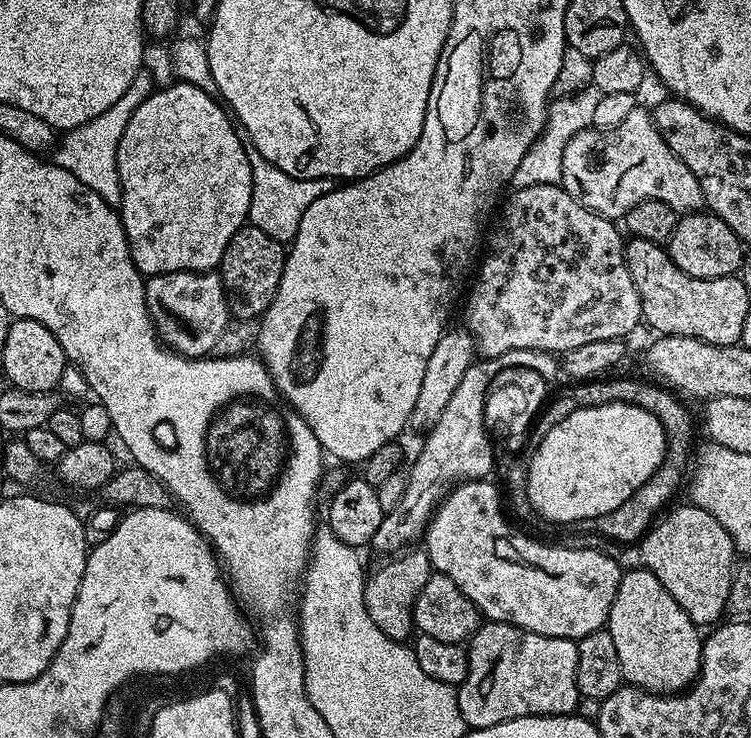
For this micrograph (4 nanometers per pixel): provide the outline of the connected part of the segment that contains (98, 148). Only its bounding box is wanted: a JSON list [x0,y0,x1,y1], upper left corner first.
[54,70,154,205]

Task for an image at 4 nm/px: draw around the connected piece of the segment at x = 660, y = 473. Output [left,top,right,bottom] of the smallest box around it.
[576,376,694,545]

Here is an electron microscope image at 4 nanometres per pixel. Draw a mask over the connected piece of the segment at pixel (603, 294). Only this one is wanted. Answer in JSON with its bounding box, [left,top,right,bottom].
[464,183,642,358]

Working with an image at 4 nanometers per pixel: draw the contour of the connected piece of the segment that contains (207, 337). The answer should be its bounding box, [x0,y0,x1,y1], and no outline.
[144,271,230,358]

